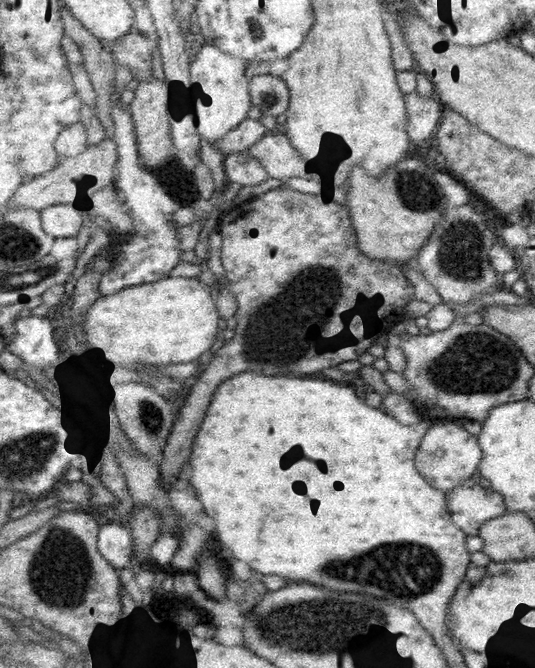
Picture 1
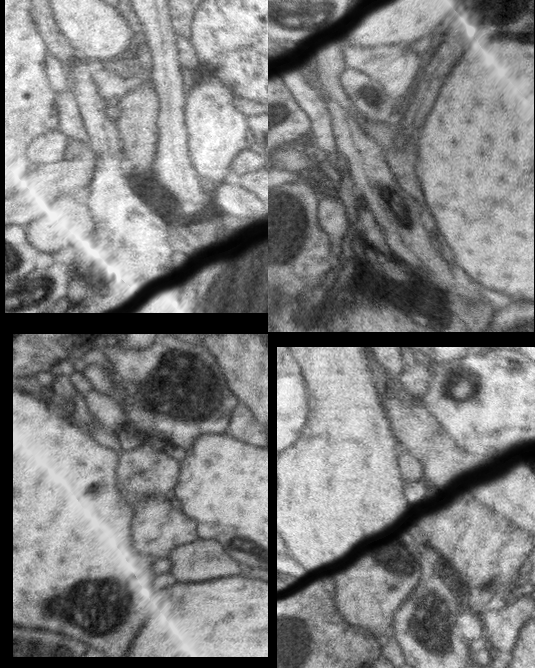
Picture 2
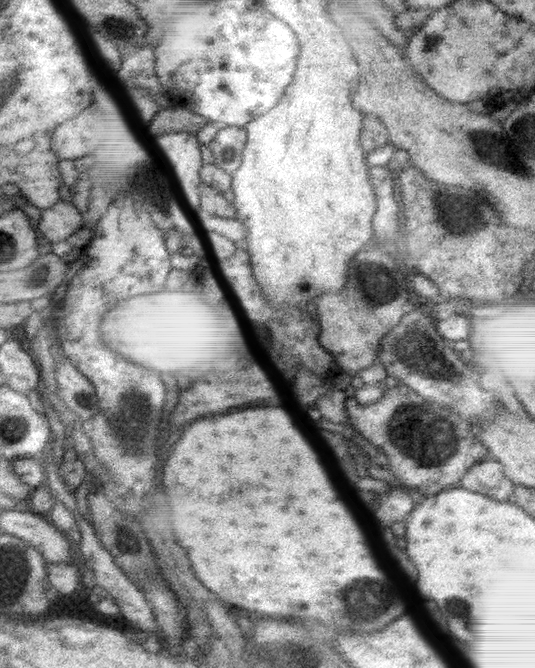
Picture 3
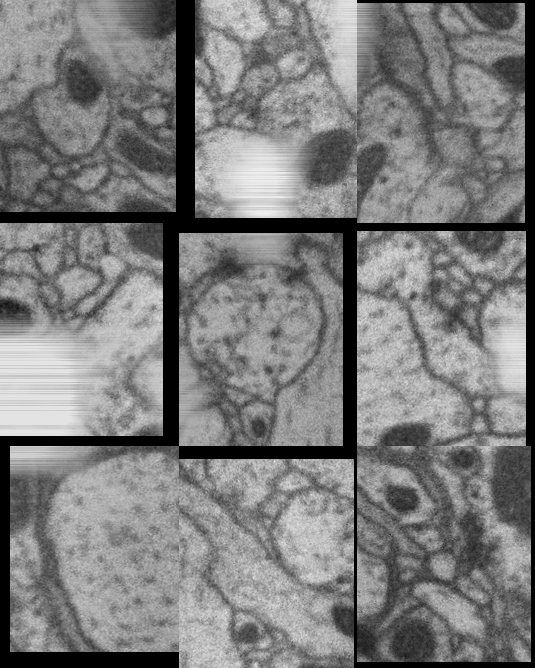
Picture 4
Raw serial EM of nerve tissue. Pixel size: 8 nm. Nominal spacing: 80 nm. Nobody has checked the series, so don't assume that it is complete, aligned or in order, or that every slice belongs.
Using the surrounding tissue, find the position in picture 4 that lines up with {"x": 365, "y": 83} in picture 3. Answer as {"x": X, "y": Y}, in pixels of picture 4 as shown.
{"x": 233, "y": 576}

